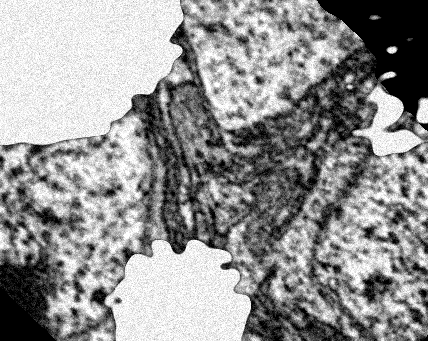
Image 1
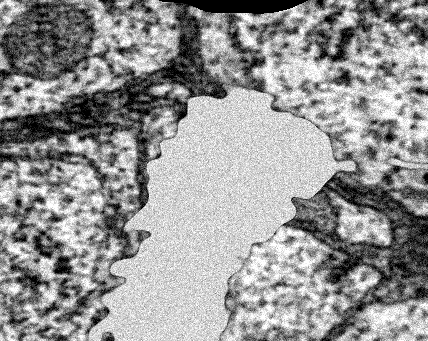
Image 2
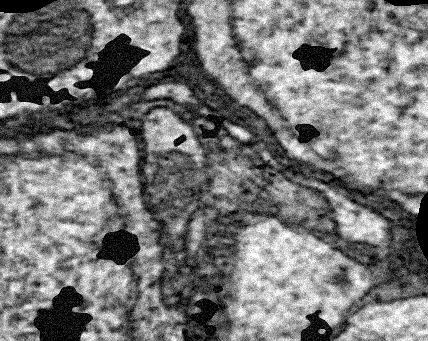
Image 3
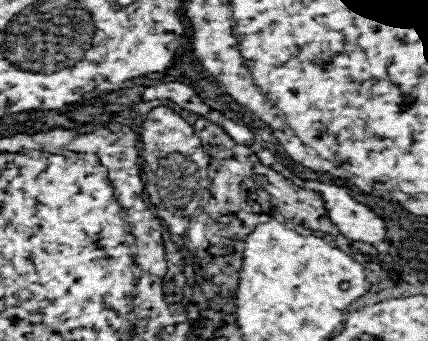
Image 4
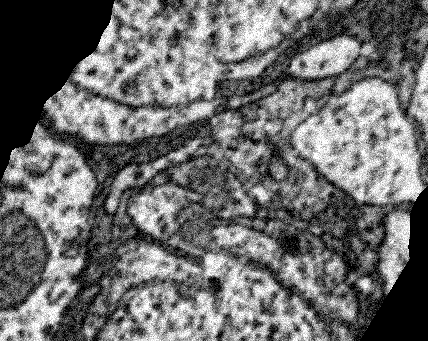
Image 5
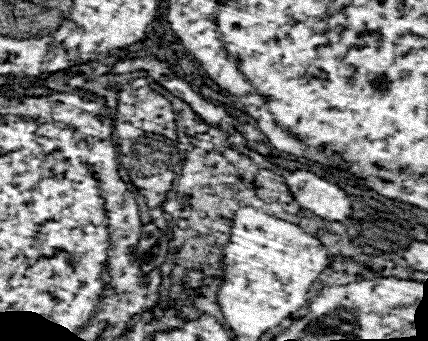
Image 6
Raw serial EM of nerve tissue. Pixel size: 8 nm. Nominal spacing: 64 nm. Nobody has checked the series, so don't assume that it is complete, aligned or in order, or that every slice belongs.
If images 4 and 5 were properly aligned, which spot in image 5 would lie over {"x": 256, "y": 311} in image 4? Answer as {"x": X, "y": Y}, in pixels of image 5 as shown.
{"x": 359, "y": 189}

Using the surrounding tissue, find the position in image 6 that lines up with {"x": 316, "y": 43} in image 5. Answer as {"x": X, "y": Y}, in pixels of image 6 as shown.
{"x": 328, "y": 179}

